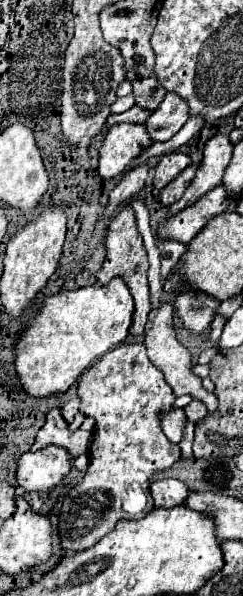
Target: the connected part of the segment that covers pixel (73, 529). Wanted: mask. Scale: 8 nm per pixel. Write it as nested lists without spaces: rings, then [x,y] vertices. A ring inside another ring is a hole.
[[[142,343],[136,345],[118,345],[116,349],[108,351],[102,359],[94,361],[86,373],[78,379],[78,397],[80,397],[80,411],[84,411],[88,417],[96,419],[96,429],[94,429],[94,439],[88,447],[88,457],[90,465],[86,475],[80,479],[76,487],[72,487],[62,501],[60,509],[60,521],[58,521],[58,535],[60,535],[60,547],[62,551],[86,551],[94,547],[106,533],[110,533],[120,519],[140,519],[144,515],[134,517],[134,513],[148,513],[150,507],[150,475],[168,469],[174,465],[174,461],[180,459],[178,455],[178,445],[170,443],[166,435],[160,429],[160,411],[170,411],[174,403],[174,393],[170,385],[164,381],[164,375],[160,369],[156,369],[148,355],[146,347]],[[128,497],[136,499],[142,507],[130,507],[128,509]]]

